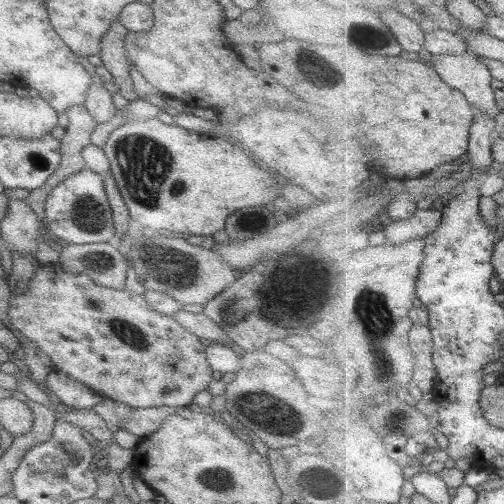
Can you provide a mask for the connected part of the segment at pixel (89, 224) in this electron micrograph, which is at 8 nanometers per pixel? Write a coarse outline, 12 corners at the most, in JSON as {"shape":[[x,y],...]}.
{"shape":[[102,175],[58,182],[44,204],[50,234],[68,244],[108,242],[112,212]]}

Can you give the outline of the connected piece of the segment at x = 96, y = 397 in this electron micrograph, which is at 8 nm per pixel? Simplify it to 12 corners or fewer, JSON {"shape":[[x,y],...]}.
{"shape":[[59,370],[46,386],[63,404],[89,409],[104,399]]}

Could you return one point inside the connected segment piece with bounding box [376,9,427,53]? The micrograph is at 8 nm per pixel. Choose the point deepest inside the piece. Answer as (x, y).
(410, 34)

